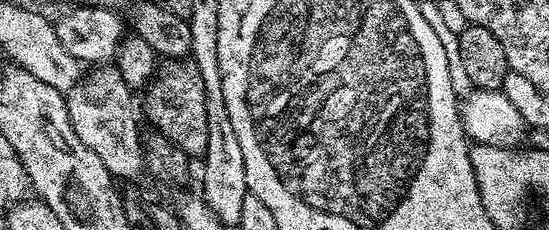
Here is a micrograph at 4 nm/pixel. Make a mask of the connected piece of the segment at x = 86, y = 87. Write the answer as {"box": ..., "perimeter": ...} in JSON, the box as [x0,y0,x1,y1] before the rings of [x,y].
{"box":[65,66,143,180],"perimeter":[[[98,66],[93,70],[95,72],[87,71],[77,86],[65,93],[66,109],[68,110],[68,118],[72,122],[72,130],[76,130],[76,138],[80,138],[80,142],[84,142],[84,146],[88,146],[88,150],[92,150],[92,154],[96,154],[96,158],[100,158],[100,162],[104,162],[104,166],[111,176],[115,178],[123,176],[124,179],[130,180],[133,176],[143,175],[142,138],[140,127],[138,128],[138,120],[134,117],[136,100],[130,97],[133,96],[132,90],[124,82],[117,67]]]}

